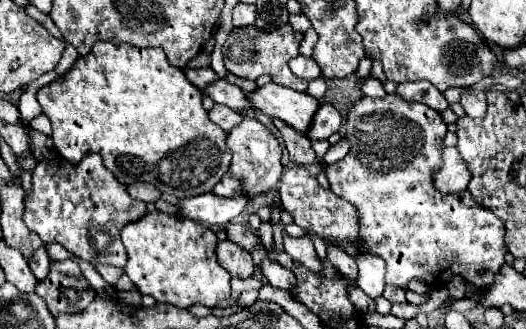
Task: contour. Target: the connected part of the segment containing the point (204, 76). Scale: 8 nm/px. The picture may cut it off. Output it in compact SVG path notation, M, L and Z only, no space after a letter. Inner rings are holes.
M184 68L184 76L194 84L198 86L200 90L204 90L210 82L216 82L218 76L212 68Z

